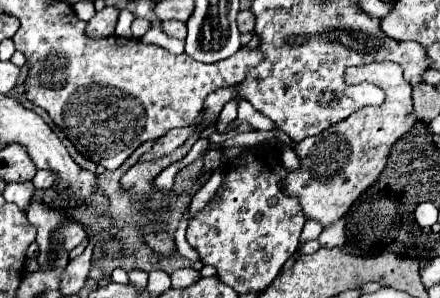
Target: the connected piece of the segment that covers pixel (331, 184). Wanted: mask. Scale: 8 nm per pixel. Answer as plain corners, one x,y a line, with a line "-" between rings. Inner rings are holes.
373,62
365,66
353,66
345,70
345,82
347,84
361,84
361,82
371,82
375,86
383,86
385,92
385,102
381,106
363,106
355,110
349,118
325,128
321,134
305,138
303,142
295,144
295,154
301,162
297,170
287,170
287,176
283,178
283,194
299,198
301,210
305,220
315,220
321,226
337,222
349,206
375,182
377,174
385,168
389,148
395,140
399,140
411,126
417,122
413,114
413,102
411,102
411,84
405,82
403,70
395,62

